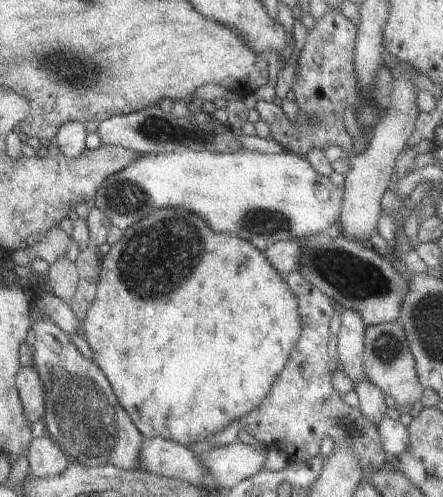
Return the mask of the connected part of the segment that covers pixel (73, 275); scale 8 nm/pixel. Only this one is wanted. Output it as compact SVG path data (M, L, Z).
M59 258L47 268L45 290L51 290L51 294L61 298L63 302L71 300L71 296L75 294L77 282L79 282L77 266L75 266L75 262L69 262L67 258Z

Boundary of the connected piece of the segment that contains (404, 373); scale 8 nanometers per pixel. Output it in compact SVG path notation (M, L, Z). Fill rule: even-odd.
M387 322L365 328L365 350L363 350L363 370L365 378L373 382L385 396L391 396L397 406L415 404L423 394L423 386L417 380L415 358L407 348L407 340L403 336L401 322Z

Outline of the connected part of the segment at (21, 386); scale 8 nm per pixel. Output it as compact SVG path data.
M33 366L21 368L17 372L15 388L17 388L17 396L19 396L19 402L21 402L21 408L23 408L23 418L29 422L29 426L33 426L45 414L43 386L41 386L39 374L35 372Z

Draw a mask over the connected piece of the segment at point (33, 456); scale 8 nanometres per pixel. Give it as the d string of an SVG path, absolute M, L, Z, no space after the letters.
M49 436L31 438L25 458L29 464L27 474L33 478L53 478L69 466L69 458Z

